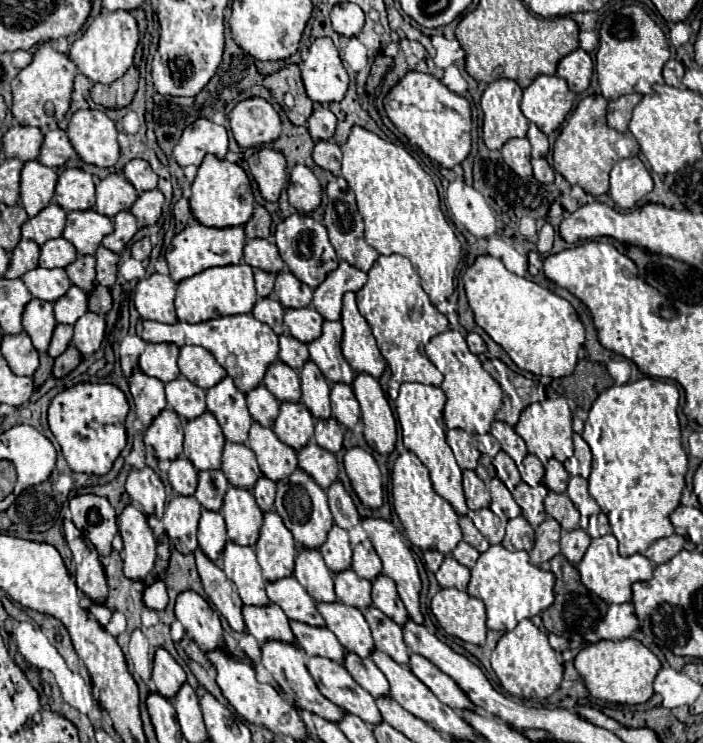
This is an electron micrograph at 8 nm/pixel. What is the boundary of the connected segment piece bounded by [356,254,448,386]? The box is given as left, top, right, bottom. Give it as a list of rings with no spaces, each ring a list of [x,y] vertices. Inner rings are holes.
[[[400,254],[378,256],[368,272],[368,282],[362,290],[356,292],[360,314],[372,328],[376,344],[386,358],[392,378],[396,382],[420,382],[420,384],[442,384],[442,374],[438,368],[426,358],[424,344],[422,344],[422,326],[424,320],[448,320],[444,314],[432,306],[428,294],[420,286],[420,276],[410,264],[408,258]]]

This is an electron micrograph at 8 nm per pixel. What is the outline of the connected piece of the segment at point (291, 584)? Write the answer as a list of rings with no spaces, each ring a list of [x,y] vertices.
[[[290,576],[286,580],[278,580],[274,584],[268,582],[266,592],[268,592],[270,602],[280,606],[290,620],[304,622],[308,626],[318,626],[318,628],[326,626],[324,618],[320,616],[320,612],[316,608],[316,602],[298,584],[298,580],[294,580],[294,576]]]

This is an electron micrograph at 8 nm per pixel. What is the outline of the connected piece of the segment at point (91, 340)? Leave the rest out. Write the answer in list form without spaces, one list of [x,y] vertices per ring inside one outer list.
[[[86,312],[86,316],[82,316],[82,320],[78,320],[74,324],[74,338],[72,344],[80,350],[82,356],[90,356],[94,354],[102,340],[104,340],[104,318],[92,312]]]

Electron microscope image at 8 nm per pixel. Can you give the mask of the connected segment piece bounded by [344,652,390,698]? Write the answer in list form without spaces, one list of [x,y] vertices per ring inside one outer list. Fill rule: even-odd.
[[[352,652],[346,654],[346,670],[352,674],[352,678],[374,698],[390,696],[390,686],[386,676],[378,670],[378,666],[372,662],[372,658],[362,660],[360,656],[354,656]]]

